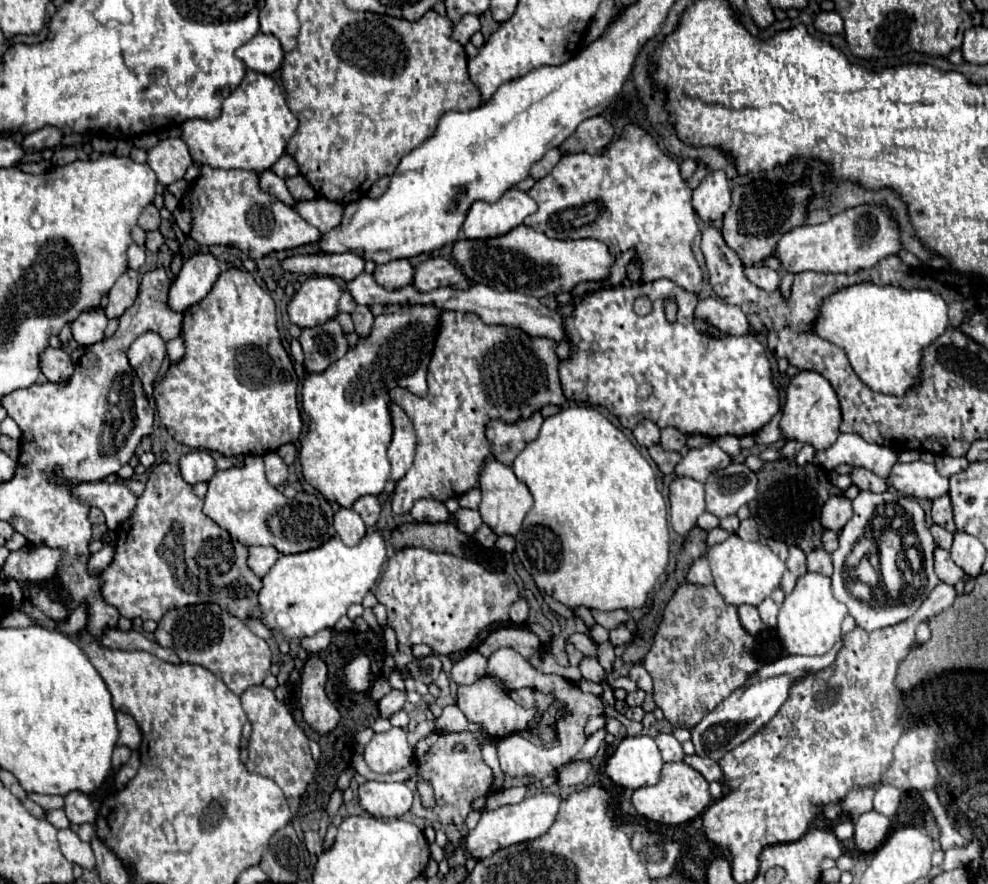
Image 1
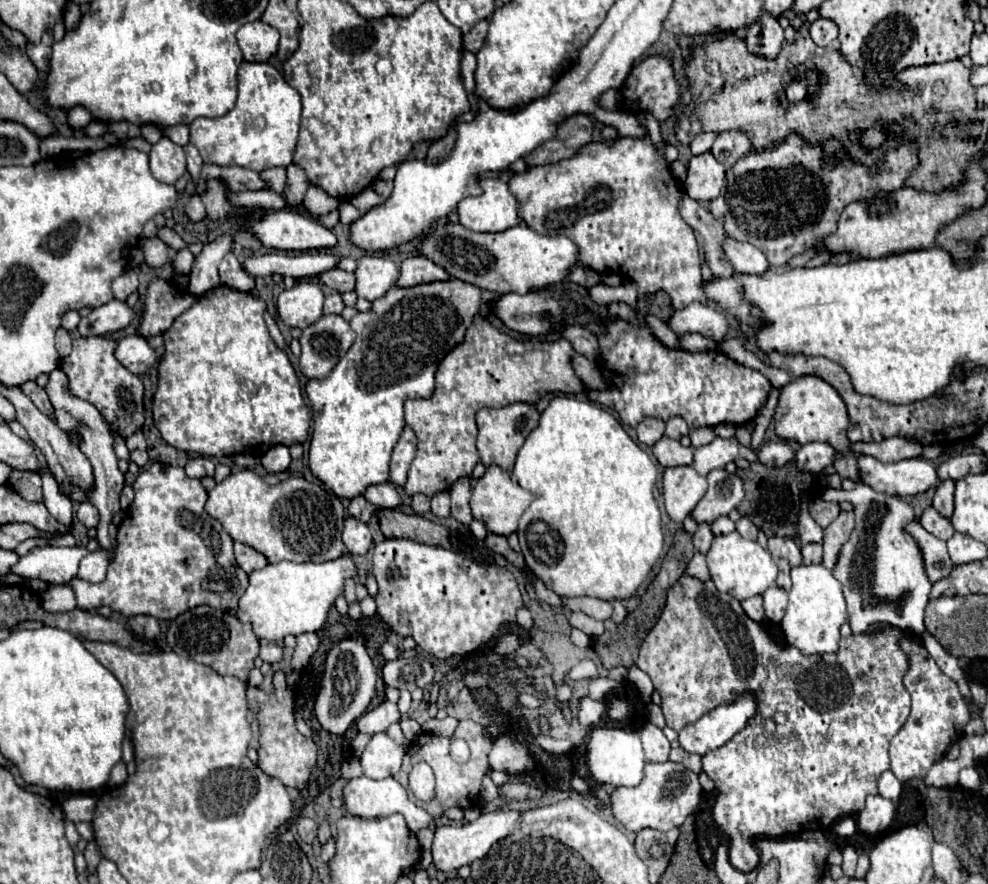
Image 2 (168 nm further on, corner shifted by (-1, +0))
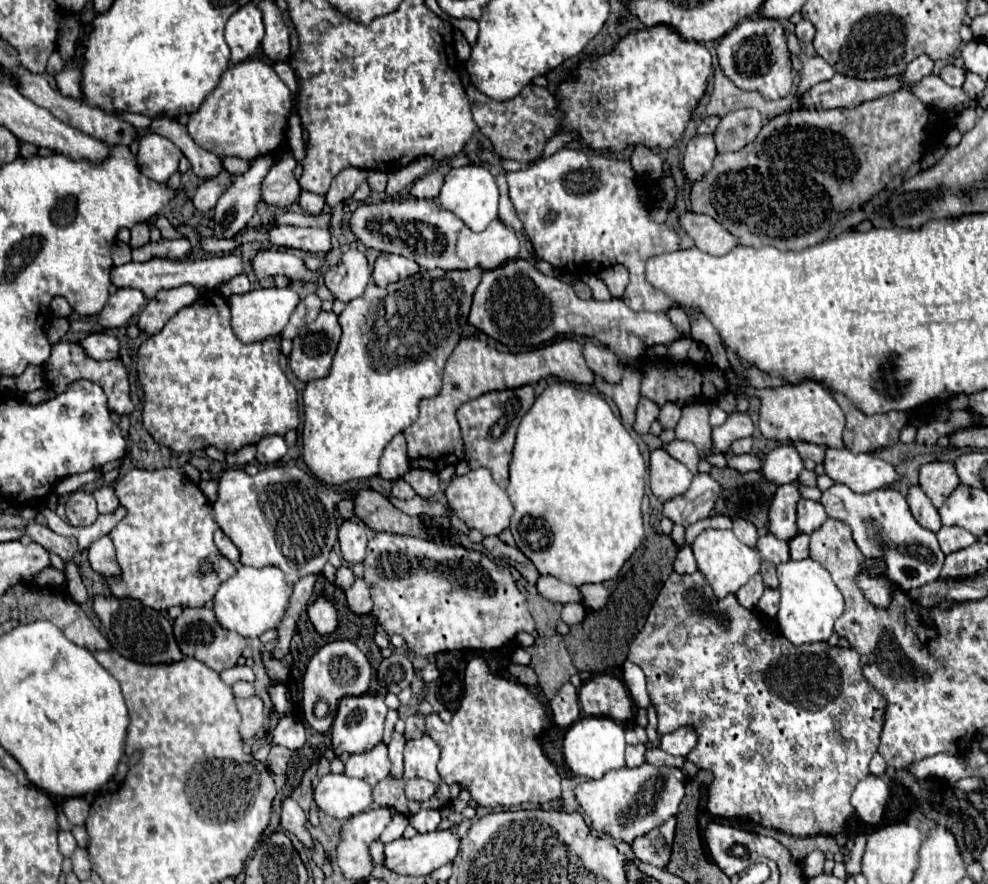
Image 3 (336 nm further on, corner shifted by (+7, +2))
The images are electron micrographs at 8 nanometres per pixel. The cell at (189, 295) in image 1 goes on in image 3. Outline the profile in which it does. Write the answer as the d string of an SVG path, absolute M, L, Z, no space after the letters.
M284 144L276 154L262 154L260 158L252 158L250 168L244 174L232 174L230 186L220 194L216 206L214 206L214 238L234 238L248 222L252 220L254 212L258 210L258 204L262 202L262 180L266 178L268 170L286 154L290 152L290 146Z

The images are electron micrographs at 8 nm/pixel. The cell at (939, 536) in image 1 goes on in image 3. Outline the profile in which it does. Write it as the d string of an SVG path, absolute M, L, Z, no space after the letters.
M910 486L908 494L906 494L906 502L910 506L912 516L916 518L916 522L932 532L938 532L942 528L938 510L934 508L934 504L930 502L930 498L920 490L920 486Z

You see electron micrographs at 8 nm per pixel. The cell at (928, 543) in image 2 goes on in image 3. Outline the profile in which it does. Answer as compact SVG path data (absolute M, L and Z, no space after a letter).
M834 484L822 492L820 504L826 508L830 518L842 520L852 528L852 540L868 560L884 560L884 572L902 590L908 592L910 588L928 584L940 576L944 552L938 546L936 534L914 520L908 502L900 492L884 488L868 494L856 494L844 484Z

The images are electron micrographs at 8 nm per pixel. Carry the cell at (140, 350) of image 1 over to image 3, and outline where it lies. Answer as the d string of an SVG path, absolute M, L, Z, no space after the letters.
M96 332L96 334L90 334L90 336L82 338L80 346L94 360L118 358L118 350L120 350L118 340L110 334L106 334L106 332Z

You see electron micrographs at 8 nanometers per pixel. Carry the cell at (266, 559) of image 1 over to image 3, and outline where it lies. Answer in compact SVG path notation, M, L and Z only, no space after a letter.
M216 528L216 532L214 532L214 544L218 546L218 550L220 550L232 564L238 564L240 552L238 552L238 548L232 544L232 540L226 538L226 534L224 534L220 528Z

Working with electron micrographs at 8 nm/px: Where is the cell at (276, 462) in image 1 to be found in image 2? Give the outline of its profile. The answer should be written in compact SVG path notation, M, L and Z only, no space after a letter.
M272 446L264 456L262 456L262 466L266 472L270 474L280 474L284 470L288 470L290 466L290 454L286 446Z

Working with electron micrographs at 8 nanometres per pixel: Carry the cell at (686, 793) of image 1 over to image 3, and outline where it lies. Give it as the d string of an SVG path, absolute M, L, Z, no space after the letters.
M642 764L638 768L610 770L600 780L580 782L574 794L584 814L592 820L596 832L632 844L632 840L664 824L678 812L678 804L684 798L684 782L686 776L680 768Z

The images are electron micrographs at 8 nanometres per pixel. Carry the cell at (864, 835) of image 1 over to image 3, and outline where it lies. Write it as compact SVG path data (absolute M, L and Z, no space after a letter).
M868 774L852 792L852 806L866 824L878 824L890 798L889 787L880 776Z

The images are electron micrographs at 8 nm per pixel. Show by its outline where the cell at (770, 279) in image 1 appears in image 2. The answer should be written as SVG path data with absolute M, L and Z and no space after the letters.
M726 238L724 254L726 254L726 260L742 274L762 276L770 268L766 256L748 242L736 242L732 238Z

